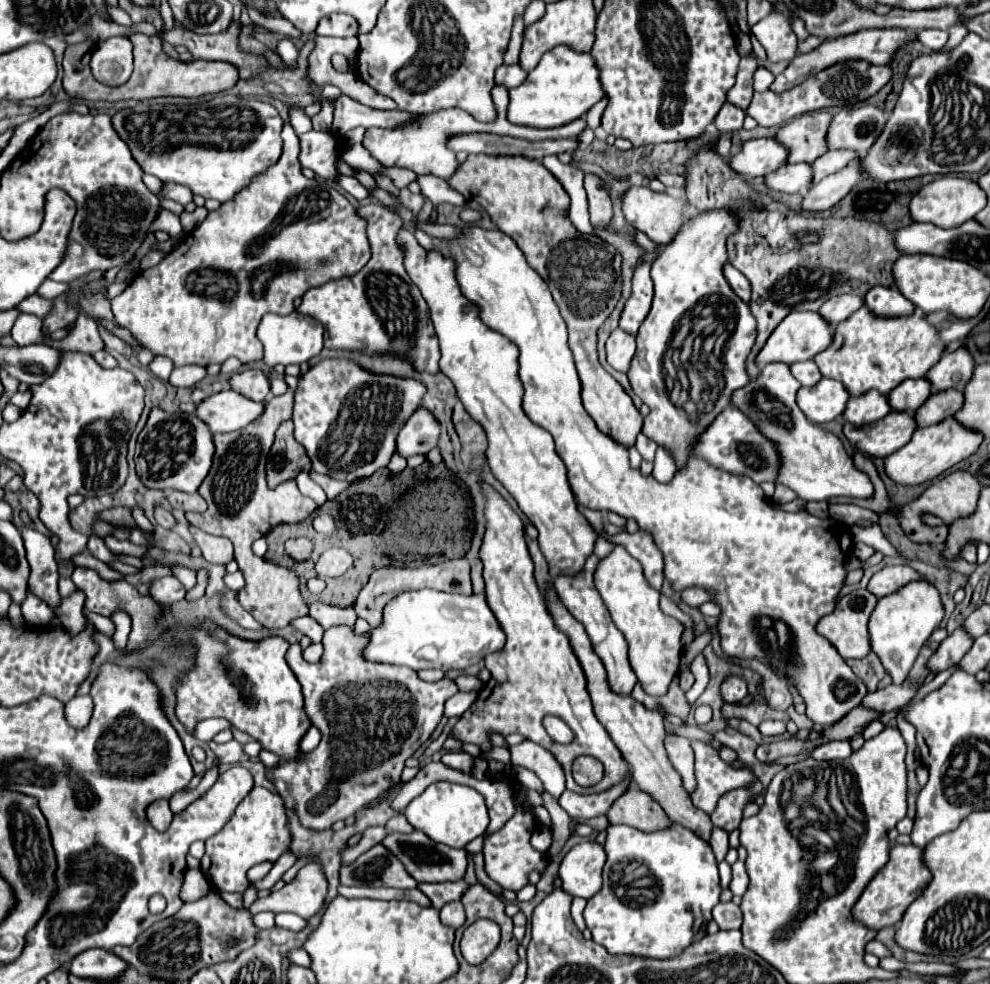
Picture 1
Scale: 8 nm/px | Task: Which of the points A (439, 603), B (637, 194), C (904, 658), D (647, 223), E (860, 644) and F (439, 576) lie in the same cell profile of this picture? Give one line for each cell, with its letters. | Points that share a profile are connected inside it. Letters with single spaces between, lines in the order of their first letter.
A
B D
C
E
F

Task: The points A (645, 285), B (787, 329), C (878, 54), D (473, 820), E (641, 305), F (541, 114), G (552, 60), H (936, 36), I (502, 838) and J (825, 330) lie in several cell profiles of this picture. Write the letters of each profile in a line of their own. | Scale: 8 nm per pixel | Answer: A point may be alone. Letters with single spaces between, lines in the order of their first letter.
A E
B J
C
D
F G
H
I

